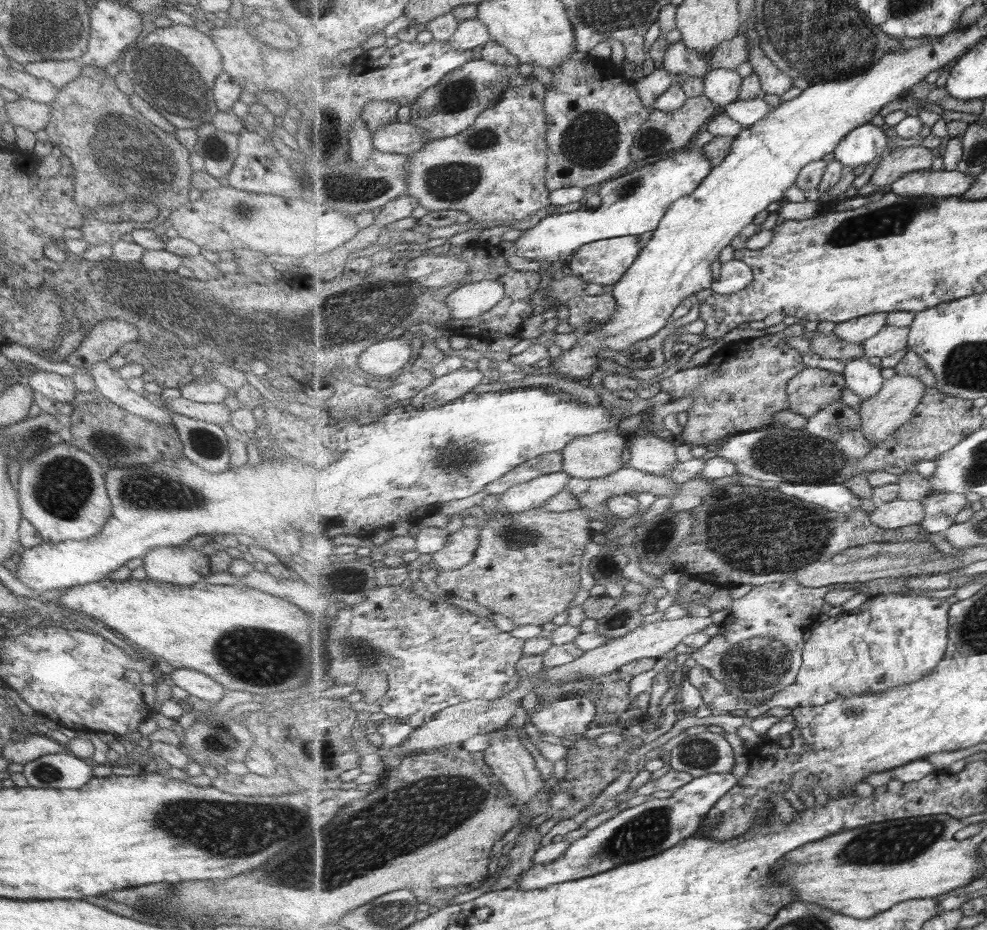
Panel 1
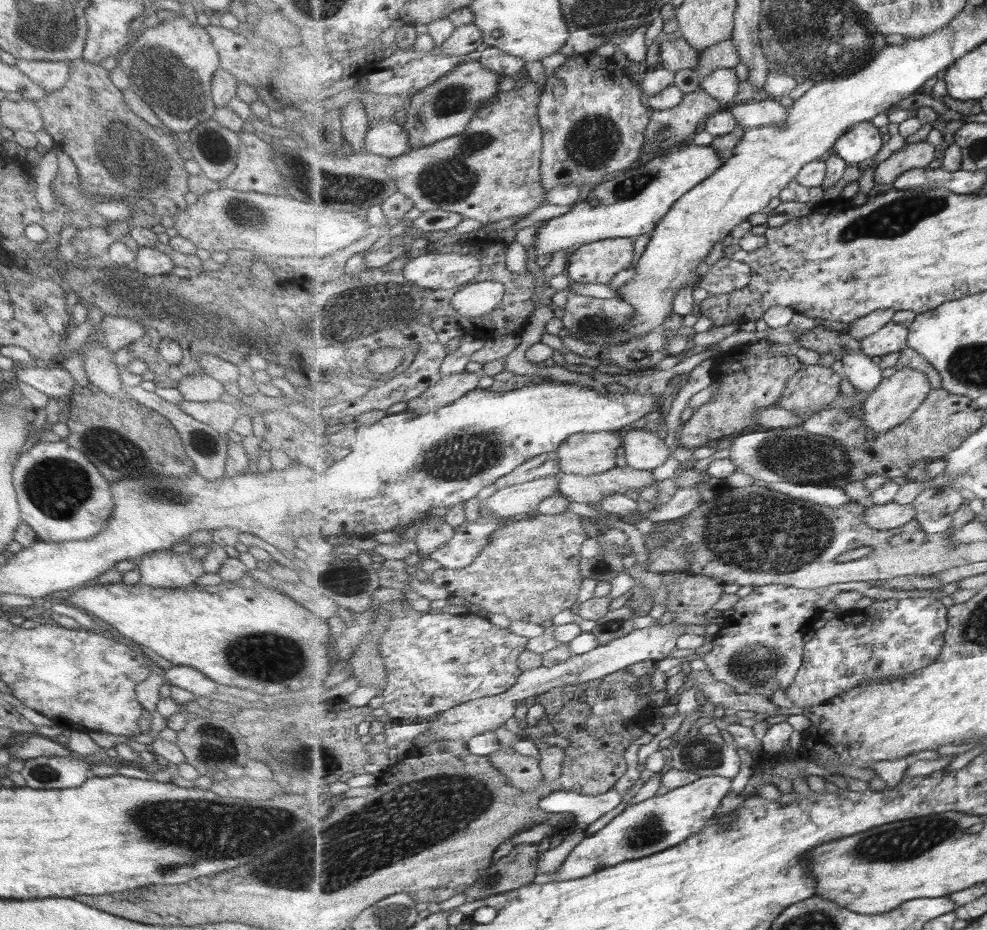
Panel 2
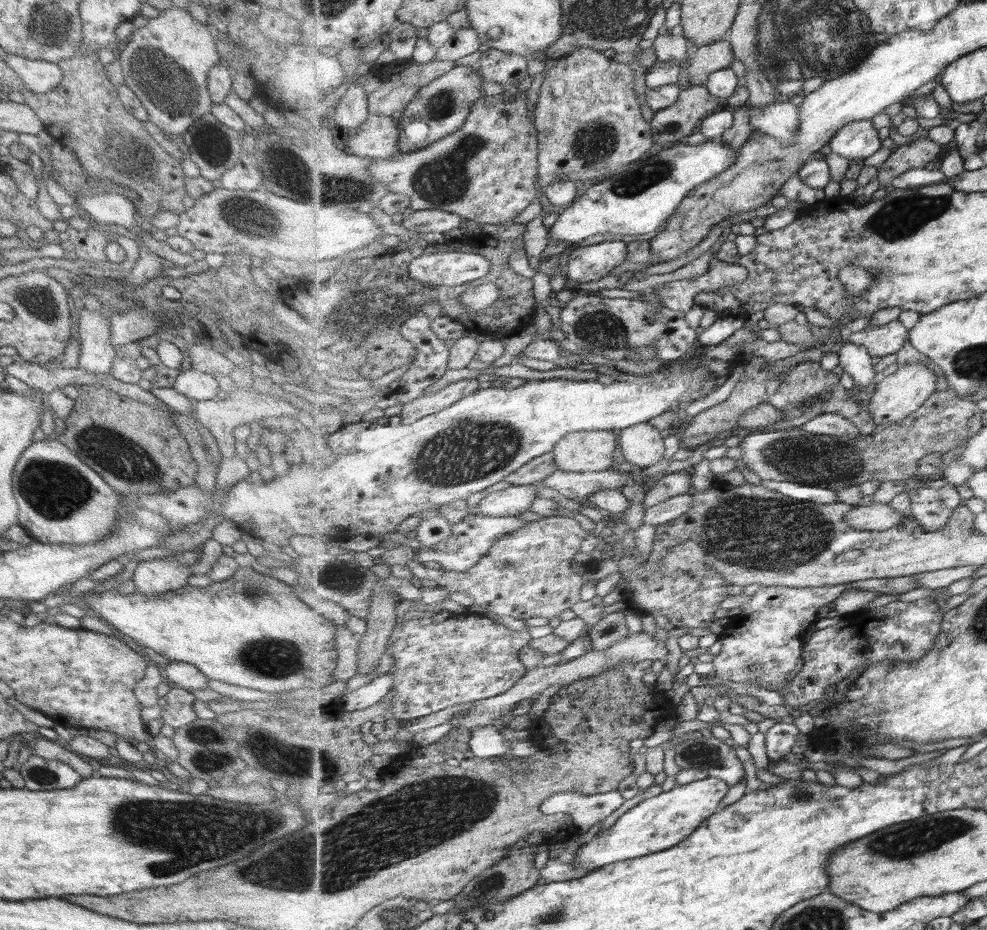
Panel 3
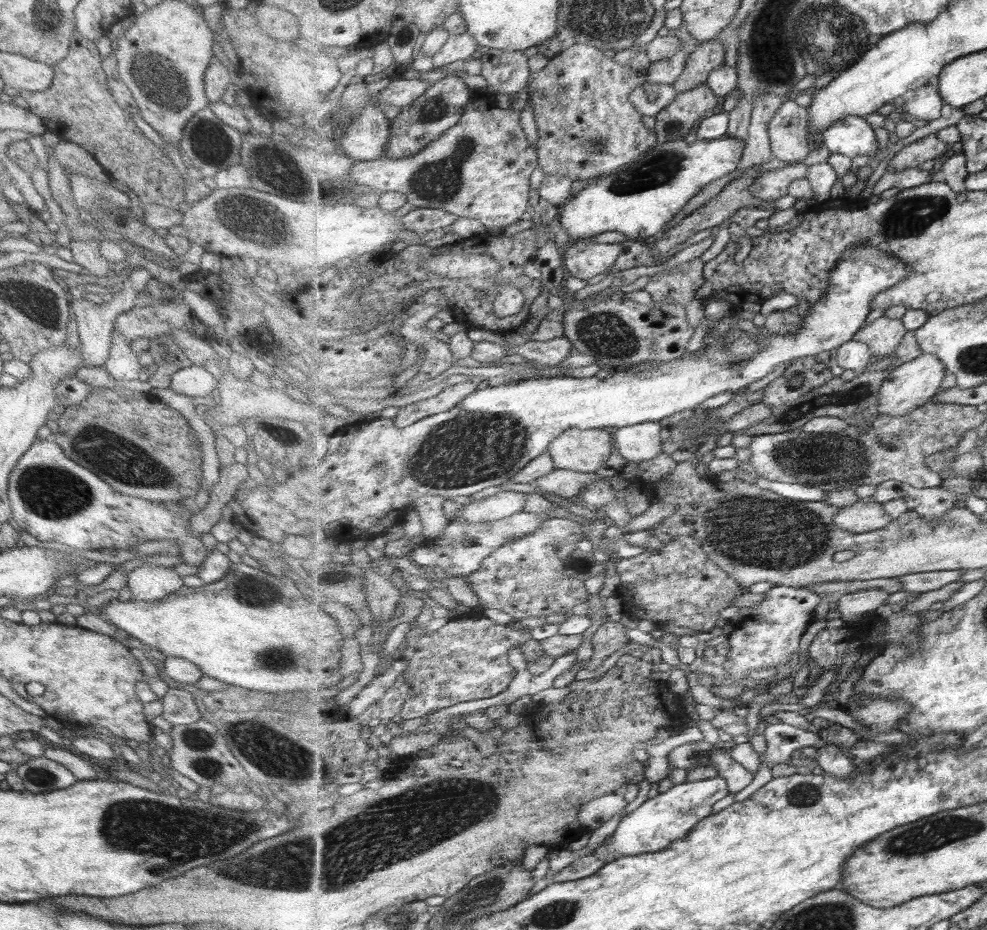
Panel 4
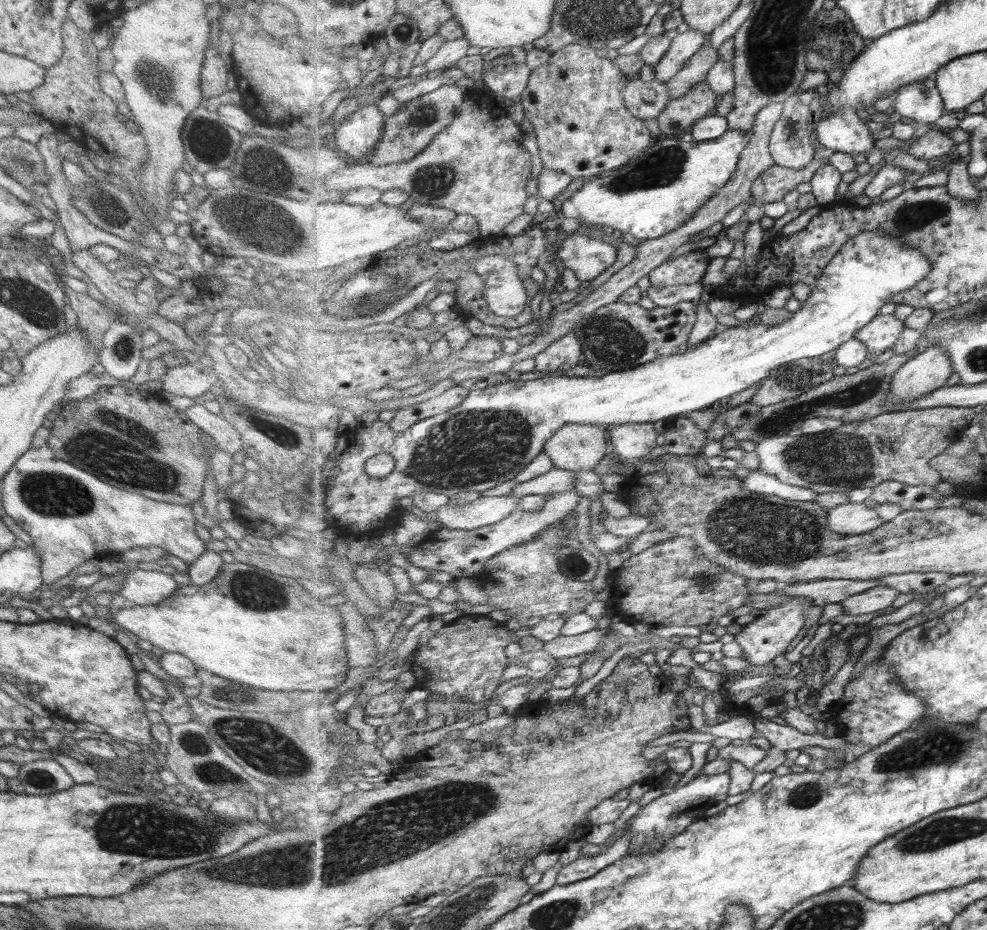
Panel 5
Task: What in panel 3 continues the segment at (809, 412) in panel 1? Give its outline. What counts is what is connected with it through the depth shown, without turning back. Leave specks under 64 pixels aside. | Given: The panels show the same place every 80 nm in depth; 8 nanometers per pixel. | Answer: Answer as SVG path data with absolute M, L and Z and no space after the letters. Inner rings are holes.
M803 361L791 368L784 384L769 399L769 404L777 409L785 409L789 405L799 405L813 396L830 392L839 382L839 375L821 368L819 362Z

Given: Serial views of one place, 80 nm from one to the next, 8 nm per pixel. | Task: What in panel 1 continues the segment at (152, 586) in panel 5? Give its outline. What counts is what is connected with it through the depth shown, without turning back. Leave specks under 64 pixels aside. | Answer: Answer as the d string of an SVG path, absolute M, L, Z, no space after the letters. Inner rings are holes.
M160 546L148 550L141 558L147 579L157 582L193 586L209 576L208 556L200 549L184 546Z

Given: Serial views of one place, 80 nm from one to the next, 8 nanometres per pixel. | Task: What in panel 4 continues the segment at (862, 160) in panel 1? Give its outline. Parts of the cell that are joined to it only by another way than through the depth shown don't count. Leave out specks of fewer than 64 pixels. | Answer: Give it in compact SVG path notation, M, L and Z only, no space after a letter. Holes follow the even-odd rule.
M853 115L842 118L823 134L823 143L833 153L873 157L879 150L875 129L864 117Z

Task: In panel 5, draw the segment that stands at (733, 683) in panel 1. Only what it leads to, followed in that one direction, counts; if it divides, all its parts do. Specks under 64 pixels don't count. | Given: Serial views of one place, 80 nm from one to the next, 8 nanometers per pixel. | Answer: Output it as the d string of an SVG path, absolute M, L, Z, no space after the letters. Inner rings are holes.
M793 595L780 605L758 612L756 618L743 626L742 631L735 635L736 642L742 648L742 658L753 666L765 666L765 664L771 664L777 656L785 654L789 650L791 642L805 628L803 614L809 606L813 606L813 598L805 595Z

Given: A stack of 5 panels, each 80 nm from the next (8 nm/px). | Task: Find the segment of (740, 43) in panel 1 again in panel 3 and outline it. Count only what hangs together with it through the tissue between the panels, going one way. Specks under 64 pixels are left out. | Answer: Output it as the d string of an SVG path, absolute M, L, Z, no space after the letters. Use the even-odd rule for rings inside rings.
M727 39L698 47L685 67L685 75L690 80L690 86L705 85L713 72L731 68L735 58L732 44Z

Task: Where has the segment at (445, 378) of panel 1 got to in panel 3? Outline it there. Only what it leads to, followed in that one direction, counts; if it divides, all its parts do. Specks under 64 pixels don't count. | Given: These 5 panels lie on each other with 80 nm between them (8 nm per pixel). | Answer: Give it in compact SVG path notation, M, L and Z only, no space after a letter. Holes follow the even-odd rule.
M476 379L454 381L435 393L420 396L420 398L405 404L399 419L402 423L414 424L421 421L421 418L451 408L451 406L479 389L479 382Z

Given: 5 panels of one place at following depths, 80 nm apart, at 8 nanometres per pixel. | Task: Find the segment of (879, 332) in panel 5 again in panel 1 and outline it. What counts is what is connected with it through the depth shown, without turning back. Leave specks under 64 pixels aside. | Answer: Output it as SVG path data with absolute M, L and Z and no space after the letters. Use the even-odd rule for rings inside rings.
M885 326L877 337L863 343L866 356L878 356L879 358L893 356L895 352L909 347L909 334L909 327Z

